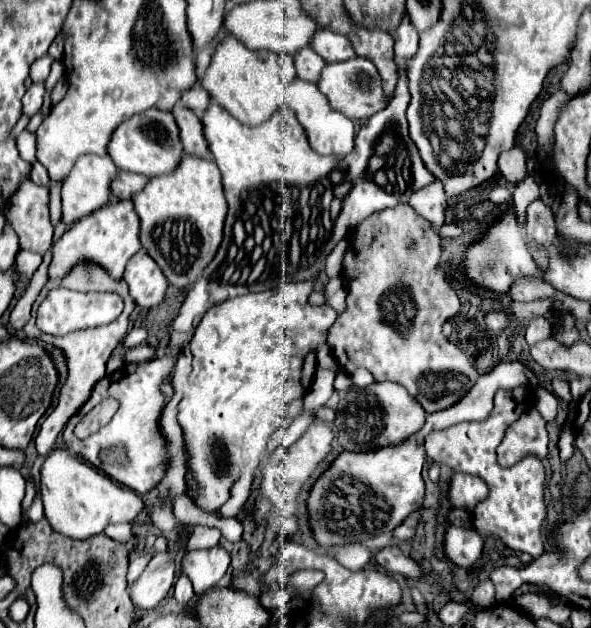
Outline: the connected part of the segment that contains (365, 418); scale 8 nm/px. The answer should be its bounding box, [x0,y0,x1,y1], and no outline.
[336,382,426,452]

